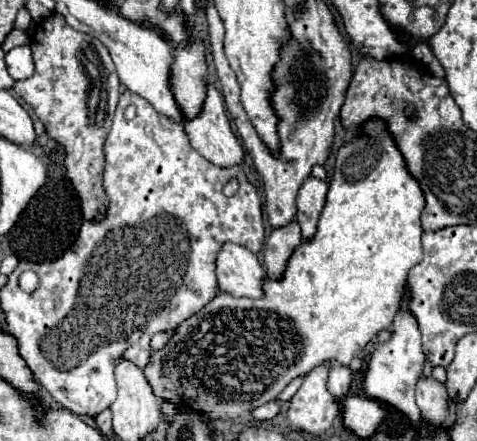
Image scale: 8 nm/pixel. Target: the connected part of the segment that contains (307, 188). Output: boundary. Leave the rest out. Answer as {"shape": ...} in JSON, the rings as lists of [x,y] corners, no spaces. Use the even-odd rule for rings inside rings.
{"shape":[[[314,176],[306,178],[300,192],[298,192],[296,220],[302,226],[302,238],[304,240],[312,238],[316,232],[316,224],[318,224],[320,212],[322,212],[324,202],[326,202],[326,192],[328,192],[328,184],[324,180],[314,178]]]}

